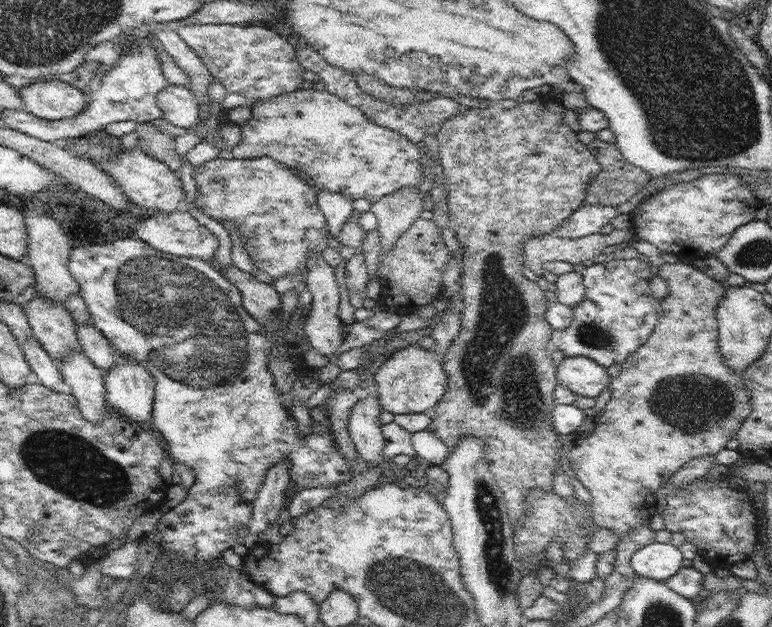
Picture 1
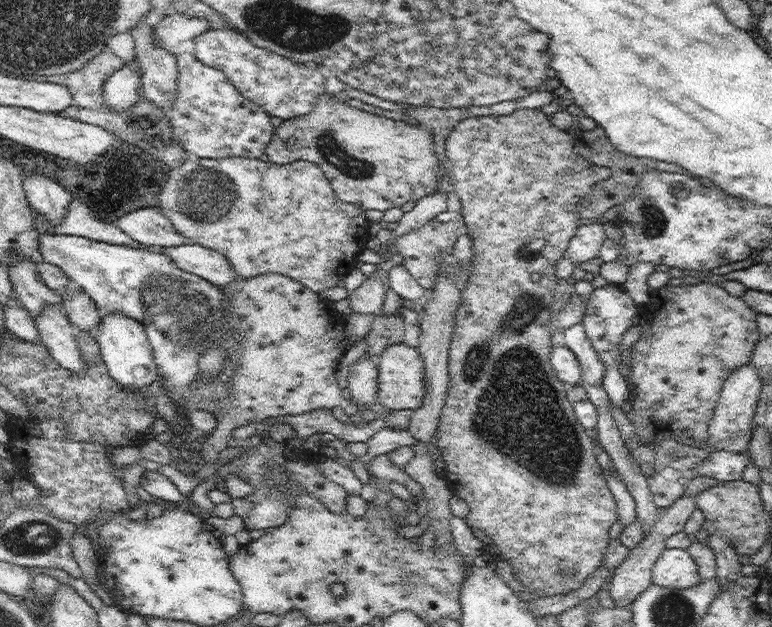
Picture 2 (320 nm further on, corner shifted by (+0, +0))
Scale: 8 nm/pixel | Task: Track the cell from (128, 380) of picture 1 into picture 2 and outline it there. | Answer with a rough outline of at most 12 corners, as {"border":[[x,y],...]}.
{"border":[[101,318],[95,337],[108,374],[146,390],[158,370],[144,325]]}

